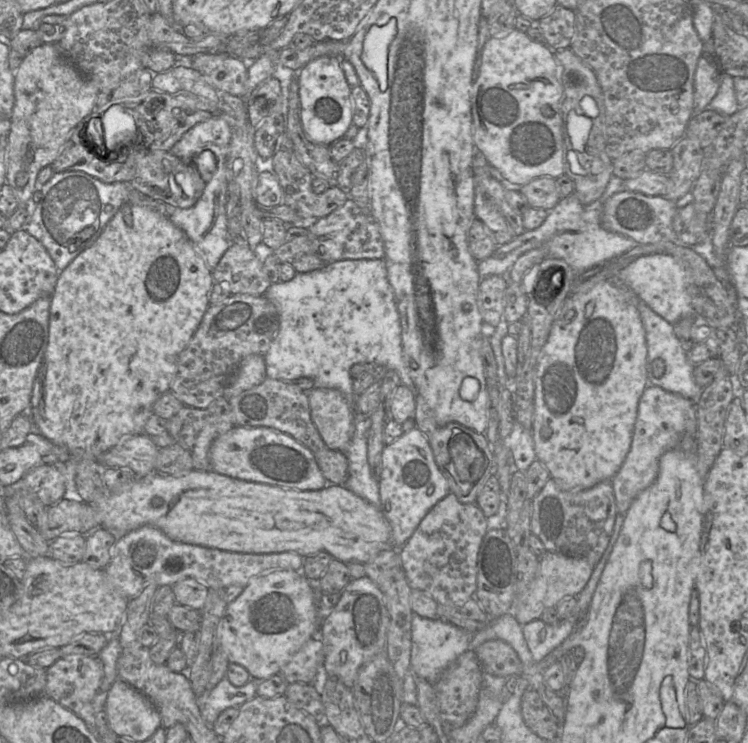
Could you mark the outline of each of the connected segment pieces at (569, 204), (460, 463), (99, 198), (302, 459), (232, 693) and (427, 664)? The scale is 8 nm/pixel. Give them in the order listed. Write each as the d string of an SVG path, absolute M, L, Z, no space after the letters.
M612 178L603 197L590 205L581 204L575 193L561 198L559 203L549 211L548 217L540 227L525 230L521 235L515 236L511 242L498 246L490 257L478 261L478 272L481 278L492 275L506 276L520 256L537 248L545 250L547 257L564 260L578 273L583 273L634 249L639 243L603 229L600 223L605 199L619 190L625 190L622 189L623 181L625 180Z
M468 434L452 436L448 448L461 481L475 482L482 476L486 457Z
M83 171L54 172L43 185L41 200L22 229L46 248L56 267L62 271L97 240L123 205L137 205L140 193L128 182L105 183Z
M235 425L213 441L209 459L214 472L250 482L298 490L320 490L328 482L312 450L289 434L270 427Z
M225 676L200 698L200 712L203 720L212 726L224 710L230 707L240 707L254 698L257 695L258 682L250 679L245 685L236 687Z
M413 612L411 623L411 672L434 684L440 675L470 647L471 633L442 619L428 619Z

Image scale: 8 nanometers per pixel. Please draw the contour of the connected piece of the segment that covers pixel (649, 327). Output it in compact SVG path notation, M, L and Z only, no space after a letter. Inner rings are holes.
M643 301L638 302L638 310L646 333L647 343L647 377L648 385L659 386L671 393L677 393L696 403L703 392L703 388L696 384L693 371L695 365L687 356L687 344L682 342L674 332L674 325L656 314ZM656 358L662 358L666 363L663 376L656 378L652 374L652 363Z

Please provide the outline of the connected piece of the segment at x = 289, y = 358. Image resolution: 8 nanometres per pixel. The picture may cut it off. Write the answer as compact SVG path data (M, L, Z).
M384 258L343 259L327 263L318 270L296 272L289 281L272 283L264 296L275 305L280 317L278 333L264 355L267 377L284 381L309 377L314 380L315 387L337 389L353 403L355 395L350 369L354 364L372 363L396 371L402 384L413 393L418 392L406 371L400 316Z

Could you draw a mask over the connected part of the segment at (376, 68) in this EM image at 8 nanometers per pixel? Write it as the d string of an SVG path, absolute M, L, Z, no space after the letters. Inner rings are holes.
M391 18L385 25L372 25L363 40L363 48L361 53L361 60L365 67L376 78L380 90L387 88L387 68L388 68L388 50L389 45L396 35L396 20Z

